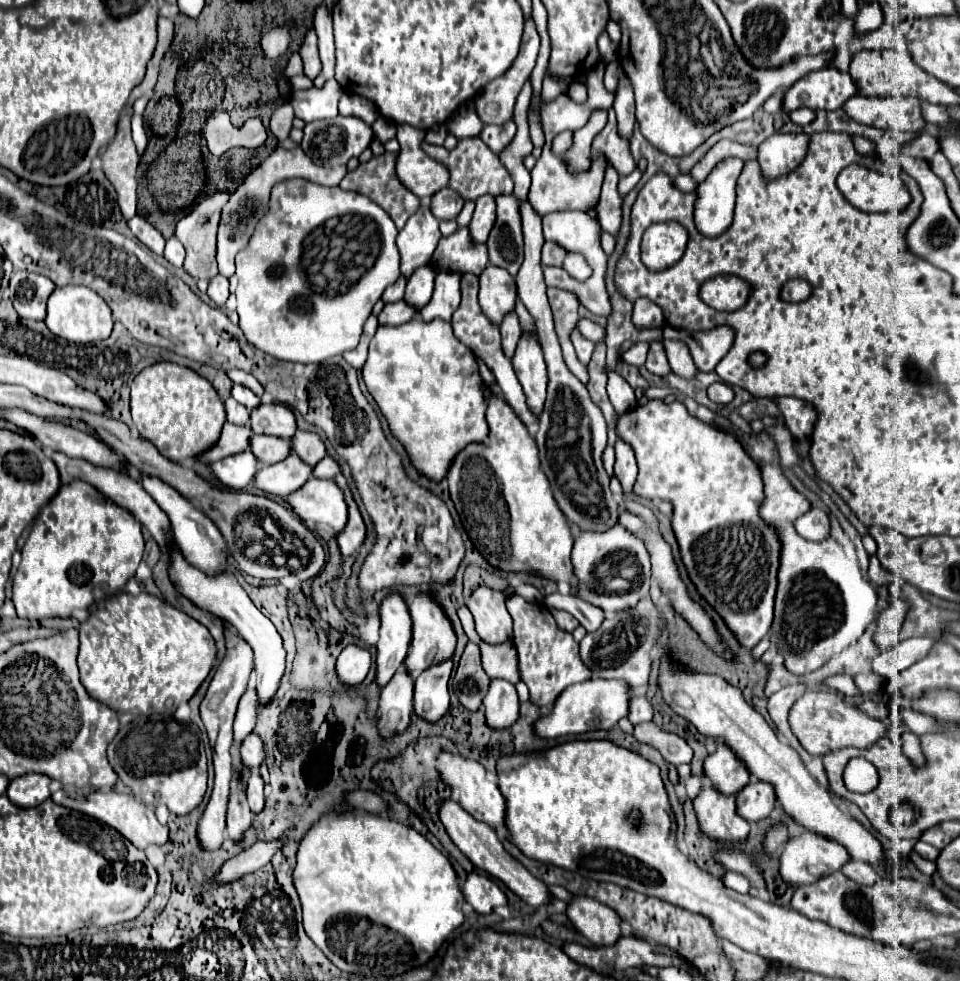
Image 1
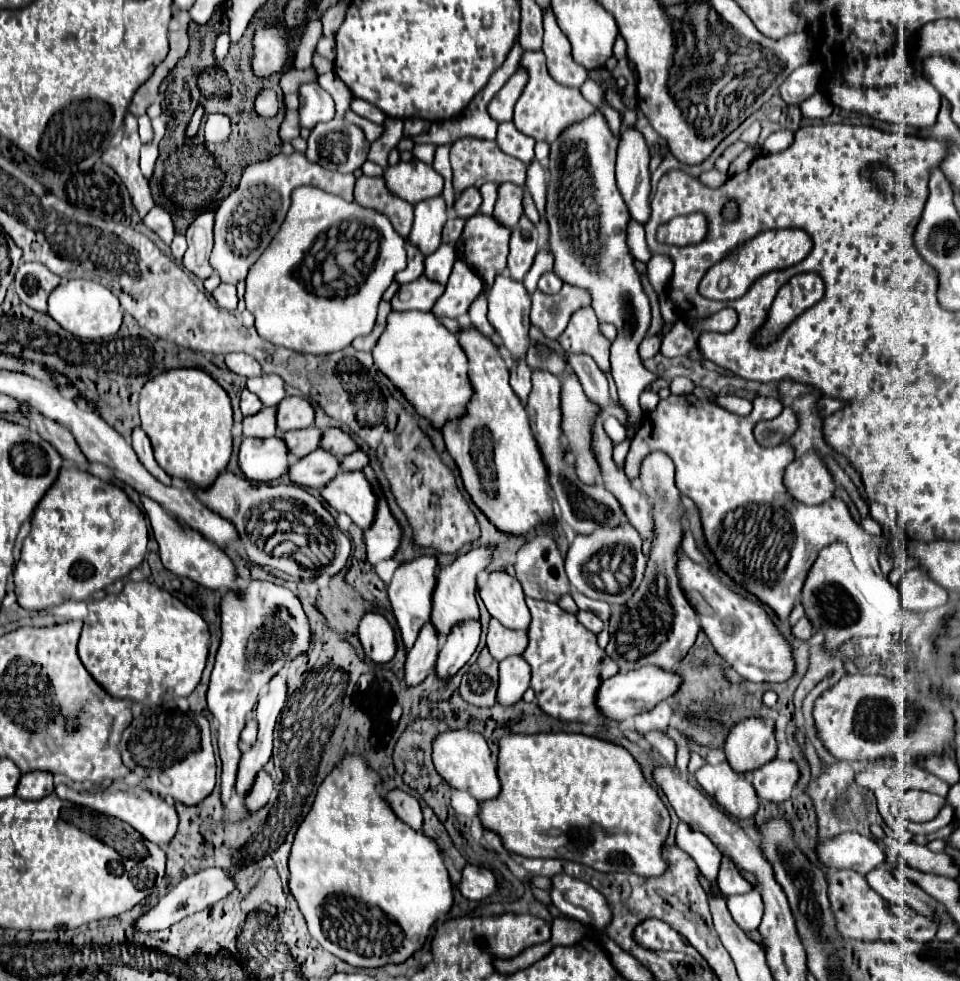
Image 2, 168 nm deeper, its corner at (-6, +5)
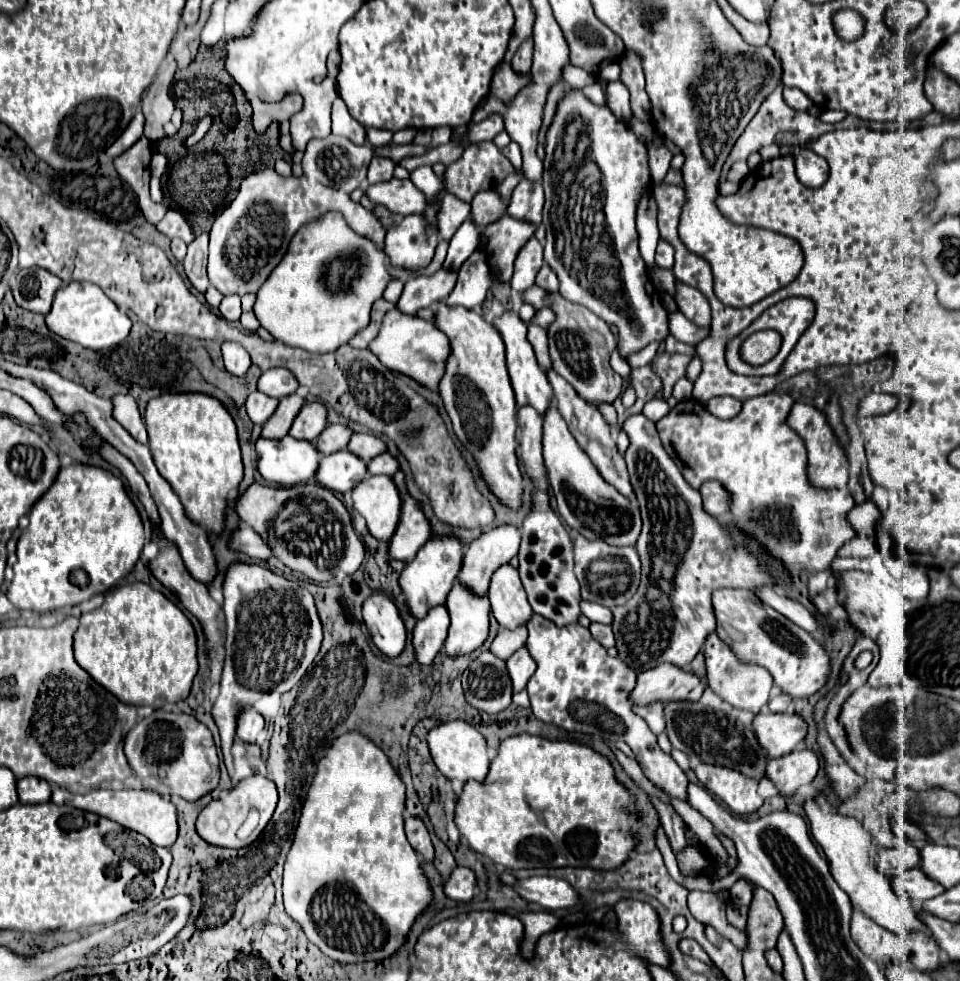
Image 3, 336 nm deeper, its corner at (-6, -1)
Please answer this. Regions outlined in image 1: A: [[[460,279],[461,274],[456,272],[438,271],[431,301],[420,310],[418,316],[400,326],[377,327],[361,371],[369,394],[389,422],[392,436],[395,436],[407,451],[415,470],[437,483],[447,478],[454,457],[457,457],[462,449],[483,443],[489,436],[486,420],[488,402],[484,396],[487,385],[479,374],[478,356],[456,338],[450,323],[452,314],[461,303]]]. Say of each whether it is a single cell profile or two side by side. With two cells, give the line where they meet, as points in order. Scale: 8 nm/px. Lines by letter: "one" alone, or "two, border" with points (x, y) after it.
A: two, border (418, 316), (425, 321), (434, 318), (449, 321)

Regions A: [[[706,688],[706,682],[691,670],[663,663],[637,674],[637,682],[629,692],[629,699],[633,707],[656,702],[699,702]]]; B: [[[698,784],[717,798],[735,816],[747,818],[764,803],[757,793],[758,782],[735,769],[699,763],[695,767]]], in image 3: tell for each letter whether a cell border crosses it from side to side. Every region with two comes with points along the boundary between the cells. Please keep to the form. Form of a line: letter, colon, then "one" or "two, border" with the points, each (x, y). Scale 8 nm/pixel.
A: one
B: one

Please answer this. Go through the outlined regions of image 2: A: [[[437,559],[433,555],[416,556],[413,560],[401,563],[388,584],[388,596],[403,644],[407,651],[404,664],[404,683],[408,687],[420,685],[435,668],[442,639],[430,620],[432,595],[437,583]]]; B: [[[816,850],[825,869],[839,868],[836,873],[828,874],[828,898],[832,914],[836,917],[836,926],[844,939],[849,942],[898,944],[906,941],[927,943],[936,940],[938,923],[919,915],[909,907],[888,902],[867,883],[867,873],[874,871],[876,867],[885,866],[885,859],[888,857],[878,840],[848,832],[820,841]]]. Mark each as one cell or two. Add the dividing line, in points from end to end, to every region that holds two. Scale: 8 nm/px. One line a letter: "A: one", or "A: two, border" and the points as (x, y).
A: two, border (430, 620), (418, 631), (414, 643), (407, 652)
B: two, border (839, 870), (841, 868), (851, 868), (865, 876)

